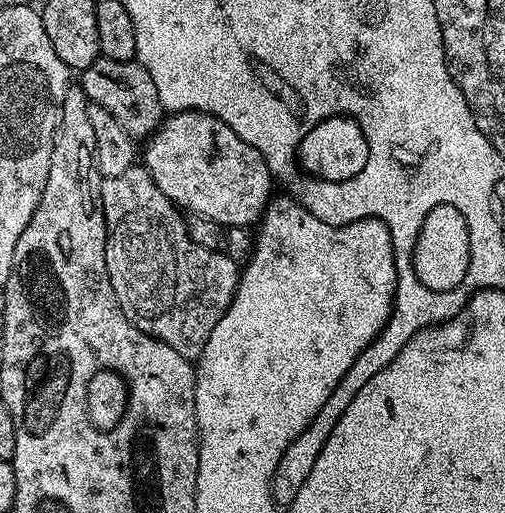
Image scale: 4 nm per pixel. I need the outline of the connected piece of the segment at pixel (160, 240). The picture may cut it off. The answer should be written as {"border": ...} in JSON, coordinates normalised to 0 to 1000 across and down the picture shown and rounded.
{"border":[[[281,322],[248,329],[248,337],[234,345],[204,349],[196,361],[196,382],[204,394],[212,448],[208,524],[216,532],[224,571],[232,571],[236,600],[271,641],[350,680],[350,688],[368,700],[392,702],[406,680],[406,665],[461,587],[473,554],[475,515],[440,487],[402,483],[376,466],[370,429],[356,405],[339,396],[319,368],[311,368],[311,353],[303,353]]]}

